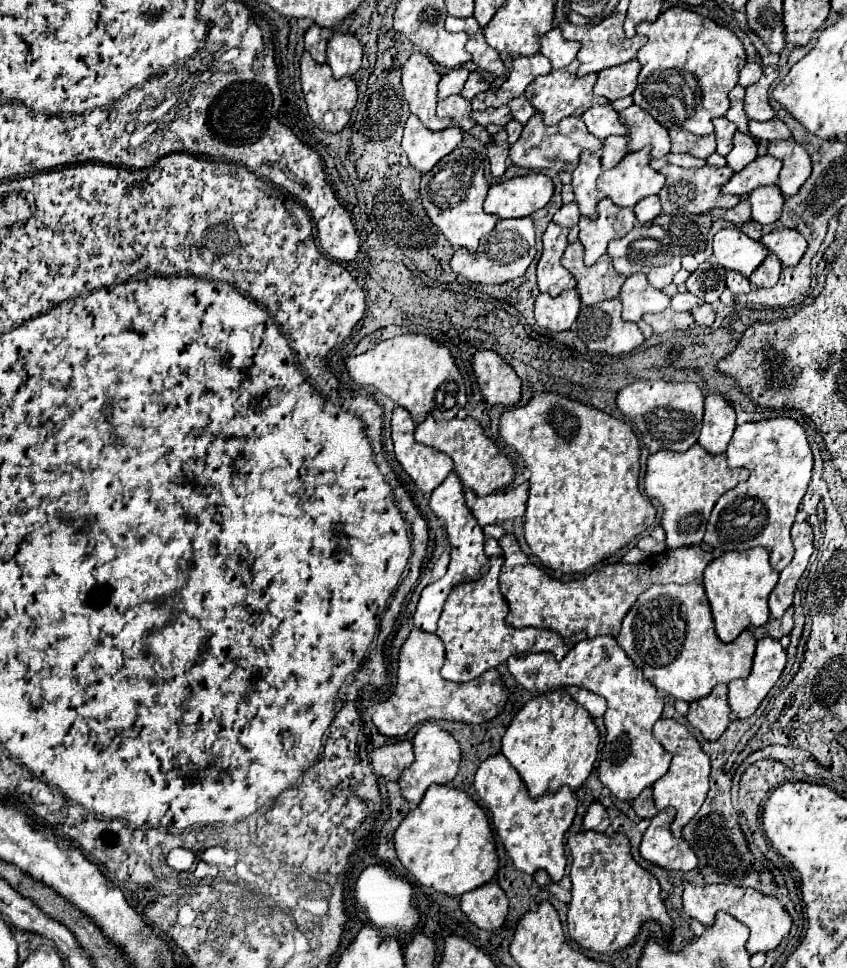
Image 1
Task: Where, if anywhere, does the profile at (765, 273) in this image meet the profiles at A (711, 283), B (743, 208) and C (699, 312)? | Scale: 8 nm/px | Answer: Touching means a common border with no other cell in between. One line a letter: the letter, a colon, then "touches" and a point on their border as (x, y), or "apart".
A: apart
B: apart
C: apart

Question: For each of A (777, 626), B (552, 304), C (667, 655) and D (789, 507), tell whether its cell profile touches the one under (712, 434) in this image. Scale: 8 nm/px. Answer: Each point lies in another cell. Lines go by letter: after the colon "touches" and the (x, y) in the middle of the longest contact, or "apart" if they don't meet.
A: apart
B: apart
C: apart
D: touches (730, 439)

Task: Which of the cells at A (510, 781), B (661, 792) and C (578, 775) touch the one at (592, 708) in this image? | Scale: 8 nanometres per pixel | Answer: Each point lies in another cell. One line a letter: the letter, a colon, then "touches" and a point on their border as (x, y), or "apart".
A: apart
B: apart
C: touches (578, 704)

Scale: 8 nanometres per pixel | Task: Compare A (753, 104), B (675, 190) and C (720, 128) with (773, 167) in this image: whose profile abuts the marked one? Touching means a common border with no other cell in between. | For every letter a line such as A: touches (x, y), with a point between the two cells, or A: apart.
A: apart
B: touches (728, 193)
C: apart

